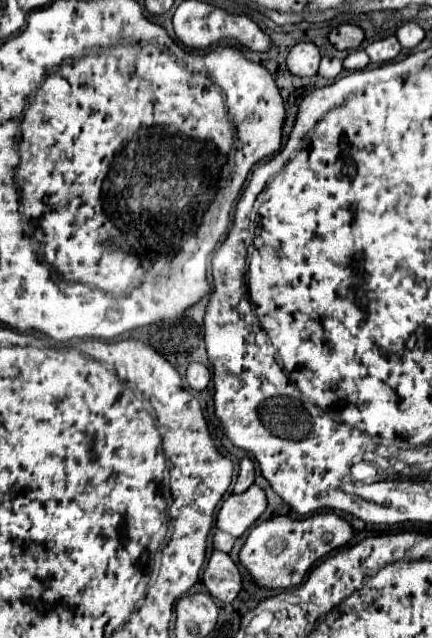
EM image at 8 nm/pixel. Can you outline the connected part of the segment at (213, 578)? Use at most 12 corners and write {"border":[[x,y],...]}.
{"border":[[215,549],[203,583],[231,603],[241,591],[239,567]]}

